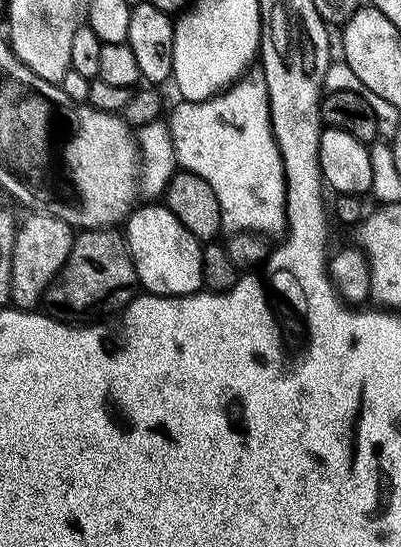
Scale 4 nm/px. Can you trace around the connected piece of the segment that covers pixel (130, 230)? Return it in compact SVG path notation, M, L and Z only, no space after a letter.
M158 202L135 207L124 221L124 235L139 285L156 296L193 296L203 287L202 244Z

